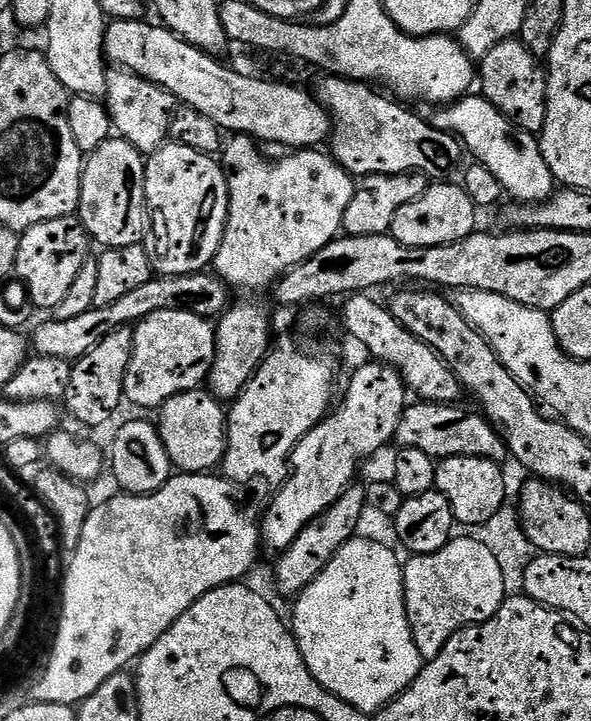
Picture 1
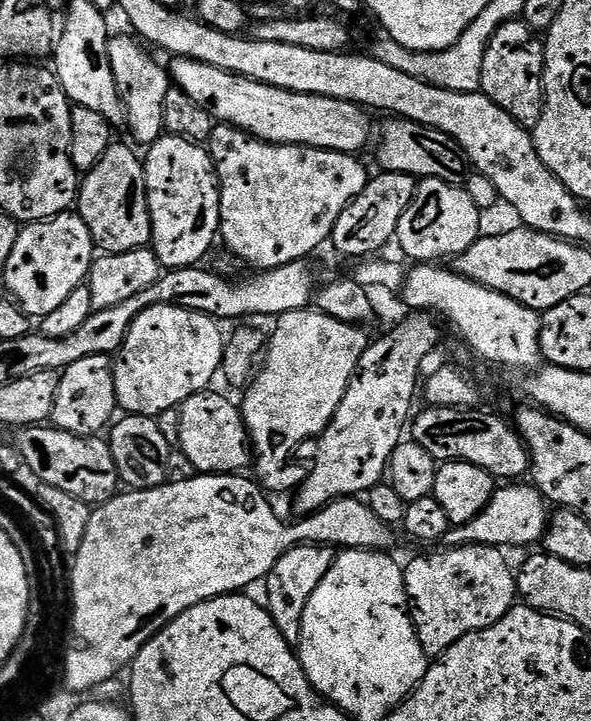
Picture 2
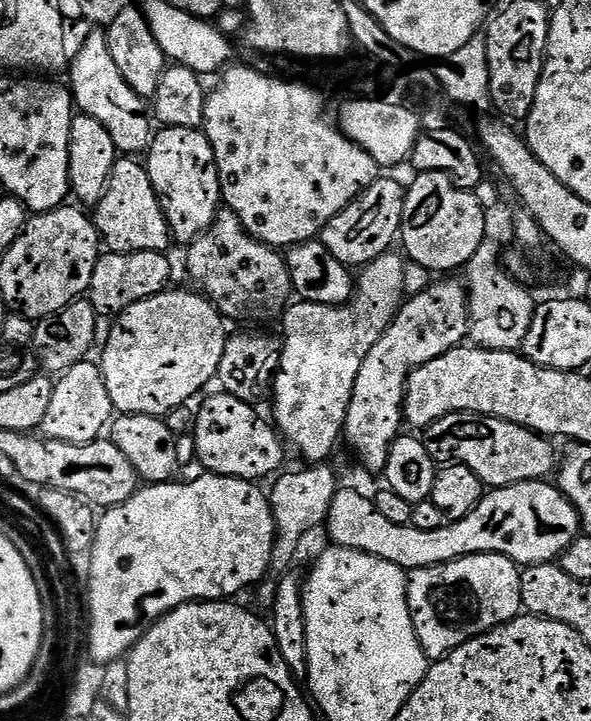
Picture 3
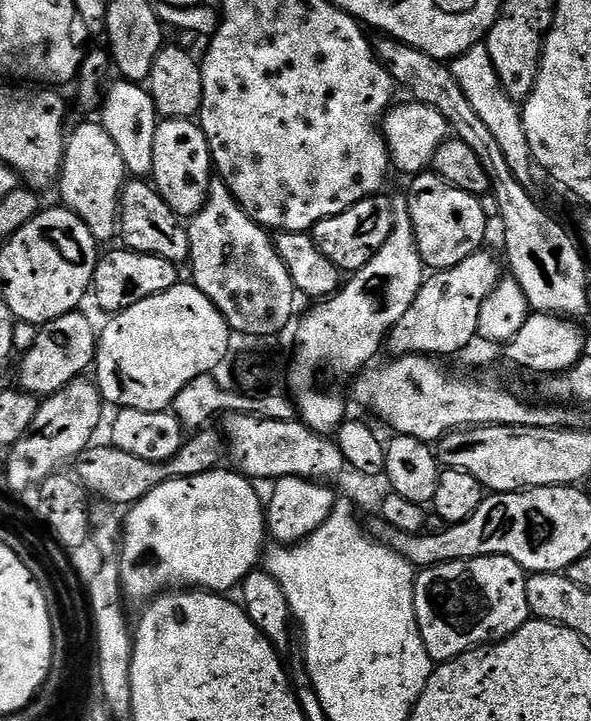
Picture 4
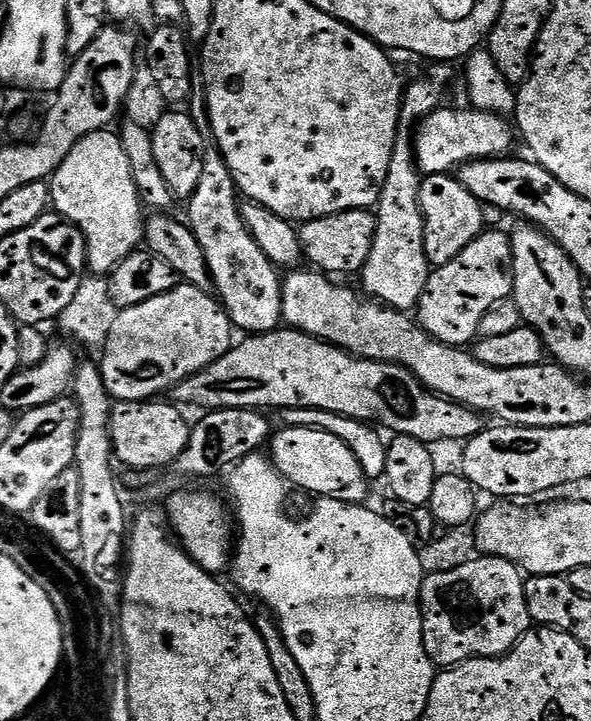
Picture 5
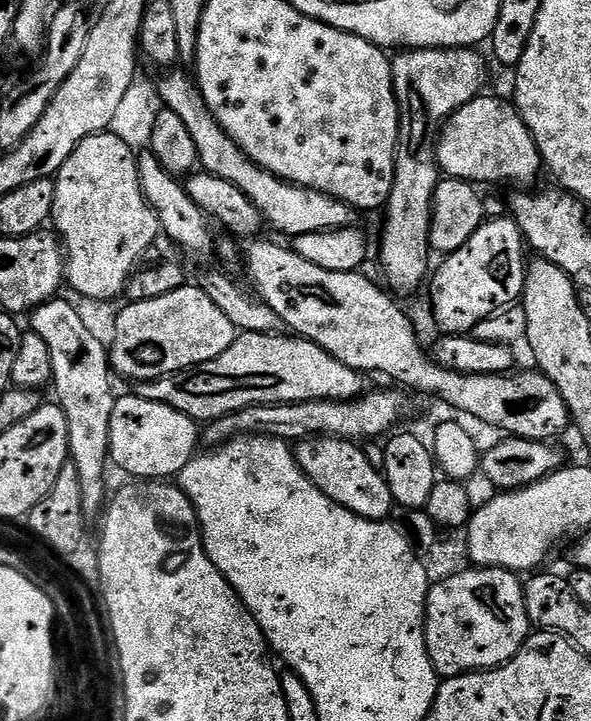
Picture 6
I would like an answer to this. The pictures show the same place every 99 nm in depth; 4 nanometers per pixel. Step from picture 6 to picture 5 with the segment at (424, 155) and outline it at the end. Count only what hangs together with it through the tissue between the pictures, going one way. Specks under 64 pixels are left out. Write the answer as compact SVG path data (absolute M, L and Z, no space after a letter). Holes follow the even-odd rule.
M436 62L425 76L420 76L412 85L405 87L400 102L400 128L396 132L394 154L390 158L390 174L386 174L386 186L382 186L380 200L374 209L376 233L370 258L362 269L363 291L371 299L390 308L412 310L419 305L420 295L430 275L424 241L424 215L420 205L420 181L422 173L416 164L414 129L445 103L444 95L452 84L453 65ZM368 291L368 292L367 292Z

